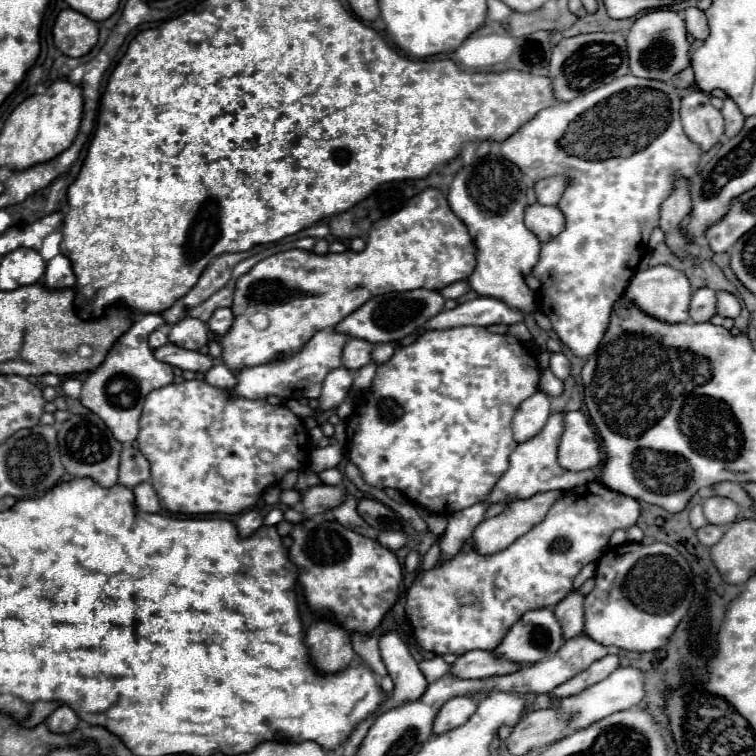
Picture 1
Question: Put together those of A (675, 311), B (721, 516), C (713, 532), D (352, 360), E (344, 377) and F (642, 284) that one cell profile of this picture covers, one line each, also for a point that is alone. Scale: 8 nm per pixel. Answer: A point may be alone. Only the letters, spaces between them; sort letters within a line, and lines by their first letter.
A F
B
C
D
E

